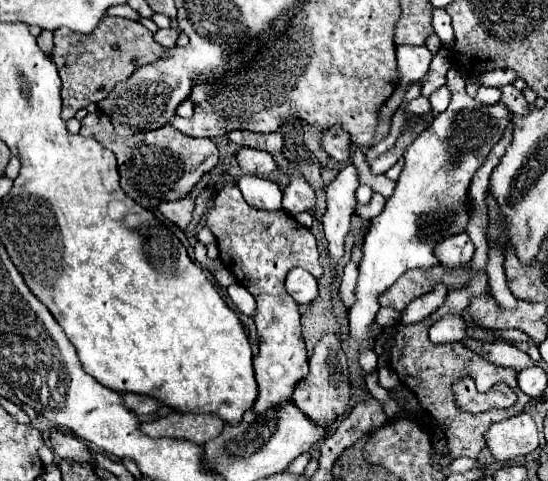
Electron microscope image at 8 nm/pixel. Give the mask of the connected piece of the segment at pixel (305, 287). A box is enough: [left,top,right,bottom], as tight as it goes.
[285,268,317,306]

